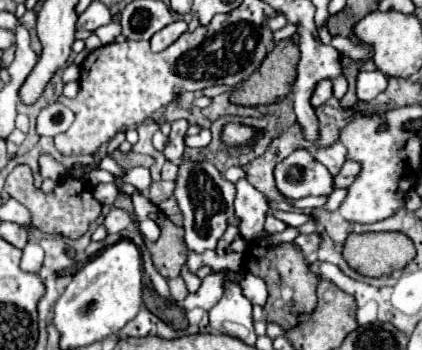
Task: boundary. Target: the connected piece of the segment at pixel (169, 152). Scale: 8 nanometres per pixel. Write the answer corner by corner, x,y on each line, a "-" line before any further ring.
176,120
172,122
172,132
170,132
170,144
164,150
164,156
172,160
180,170
176,178
176,188
174,188
174,198
178,202
178,208
182,212
182,228
184,228
184,238
190,250
194,252
204,252
204,250
216,250
218,240
228,228
230,218
234,218
234,196
236,188
232,182
228,182
216,168
200,168
200,162
192,162
184,158
184,134
188,130
186,120

